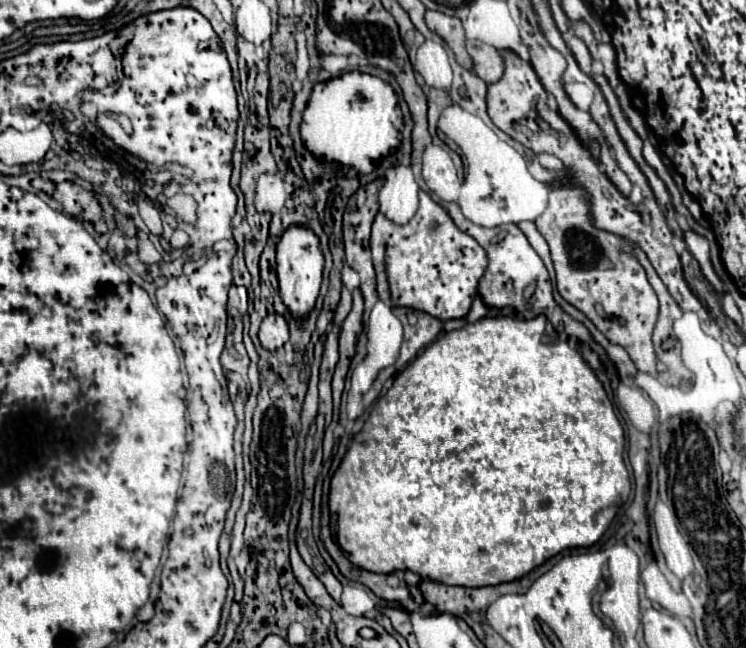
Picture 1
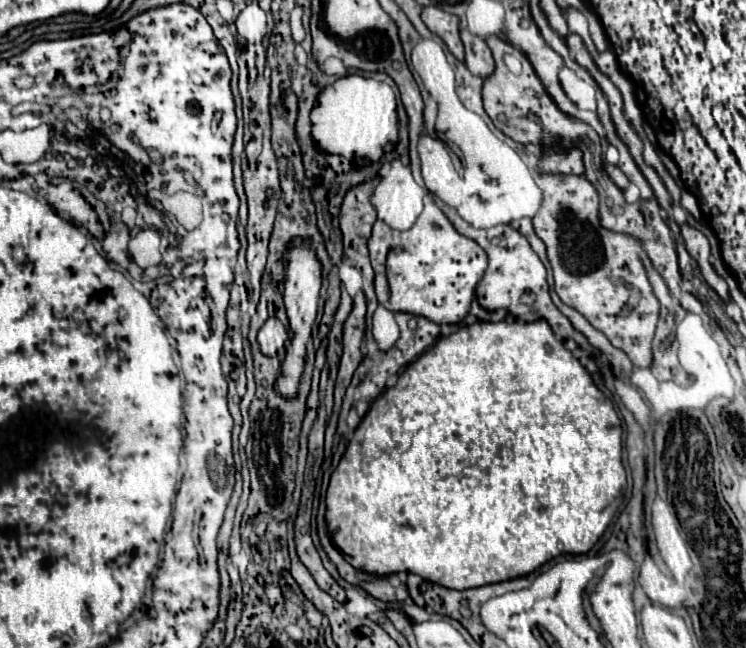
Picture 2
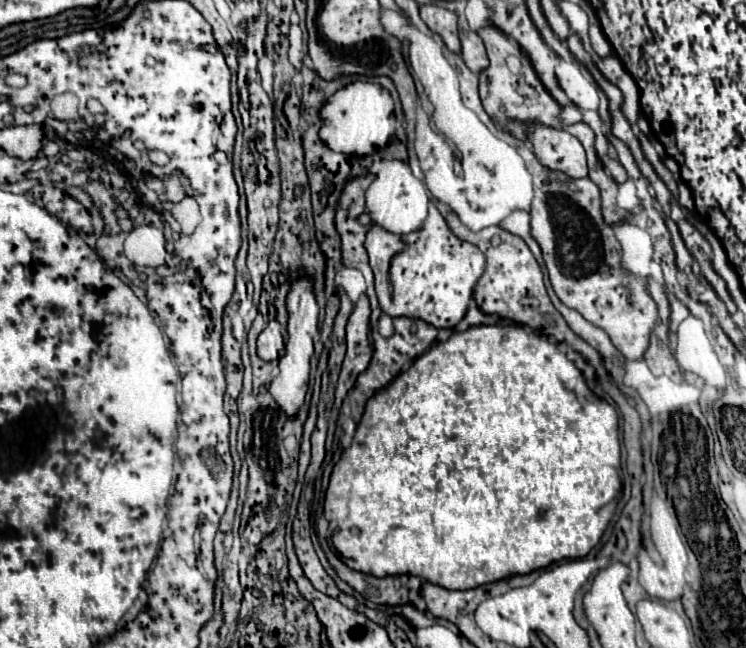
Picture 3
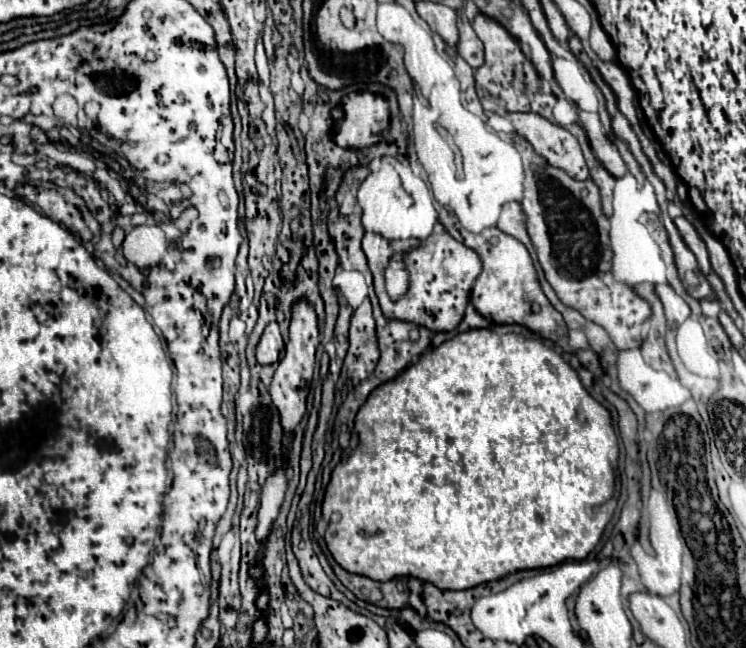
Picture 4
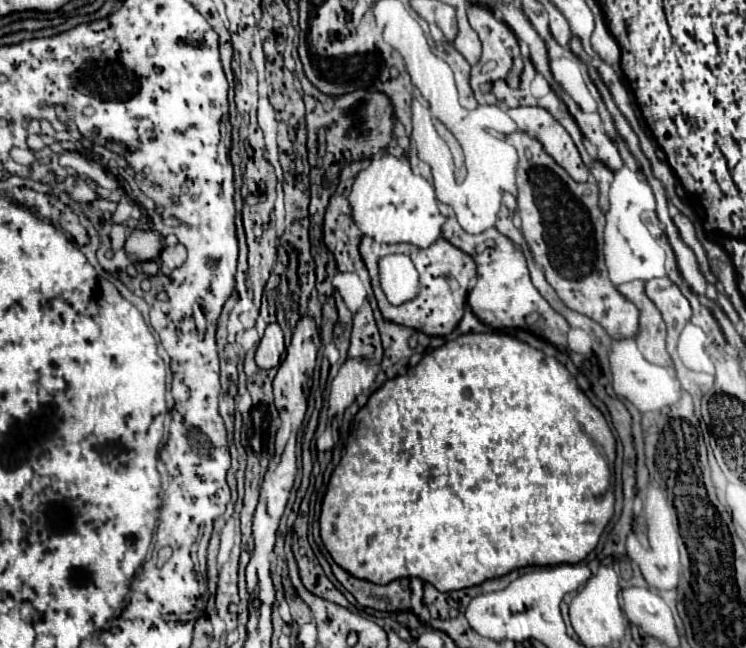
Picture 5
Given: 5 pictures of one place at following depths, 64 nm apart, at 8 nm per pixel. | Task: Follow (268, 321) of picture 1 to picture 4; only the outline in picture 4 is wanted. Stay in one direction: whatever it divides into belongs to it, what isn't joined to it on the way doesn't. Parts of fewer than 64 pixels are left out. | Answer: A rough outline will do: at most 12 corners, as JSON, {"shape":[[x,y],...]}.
{"shape":[[276,322],[268,324],[256,358],[260,364],[276,364],[284,340]]}

